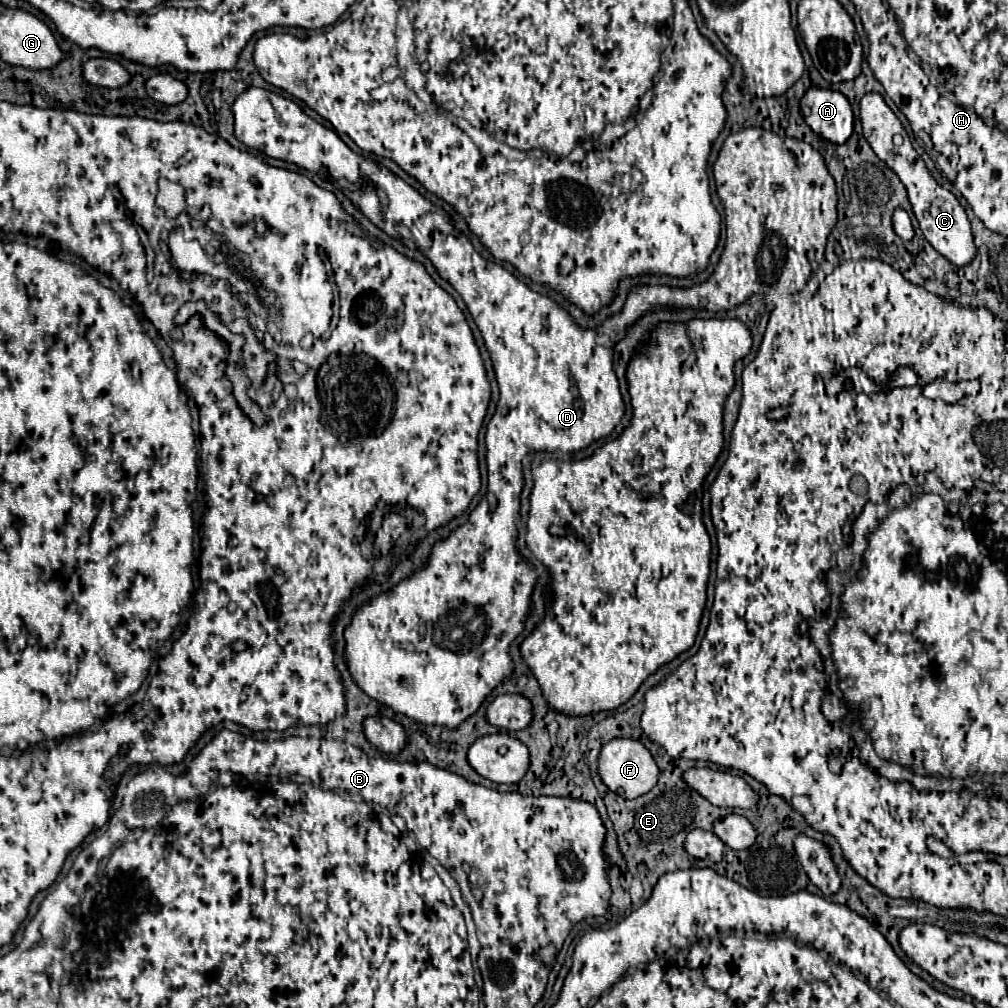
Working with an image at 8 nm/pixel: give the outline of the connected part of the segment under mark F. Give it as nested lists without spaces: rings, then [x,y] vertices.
[[[617,737],[617,739],[611,739],[609,743],[605,743],[599,753],[599,775],[613,793],[617,793],[625,799],[635,799],[655,787],[657,777],[659,777],[659,767],[655,763],[653,755],[649,753],[649,749],[645,749],[645,745],[641,741]]]

